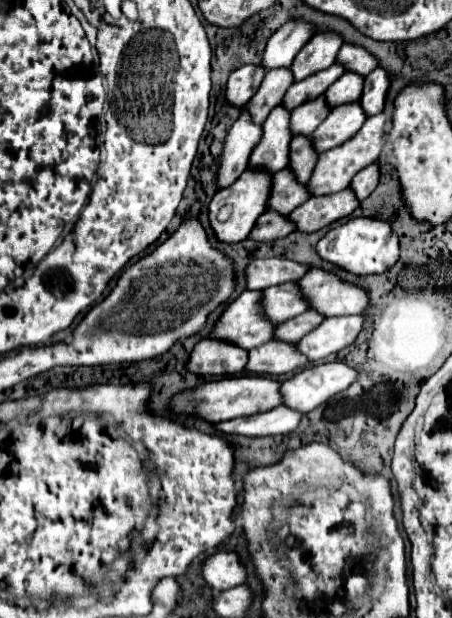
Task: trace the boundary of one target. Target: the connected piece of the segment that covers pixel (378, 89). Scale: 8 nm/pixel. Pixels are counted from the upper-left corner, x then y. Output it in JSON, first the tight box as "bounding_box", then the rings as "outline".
{"bounding_box":[358,68,390,116],"outline":[[[376,68],[366,76],[364,90],[362,90],[362,96],[358,100],[362,110],[366,110],[366,116],[376,116],[382,112],[386,92],[388,92],[388,84],[390,84],[388,74],[382,68]]]}

